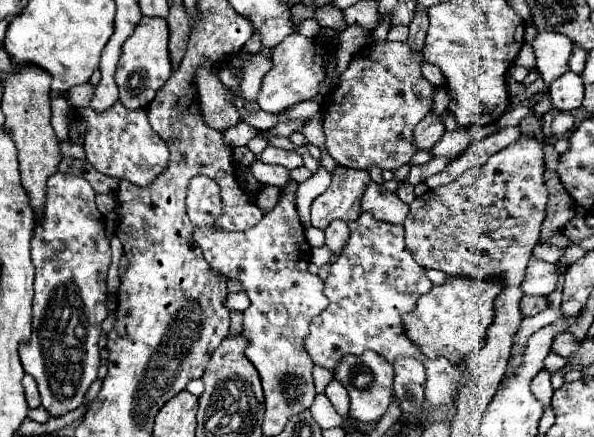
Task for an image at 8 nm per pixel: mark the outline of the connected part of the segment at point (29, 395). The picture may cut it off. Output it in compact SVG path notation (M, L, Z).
M29 374L23 376L23 388L25 388L25 398L27 398L29 408L39 408L41 406L41 398L39 398L37 382L33 380L33 376L29 376Z

